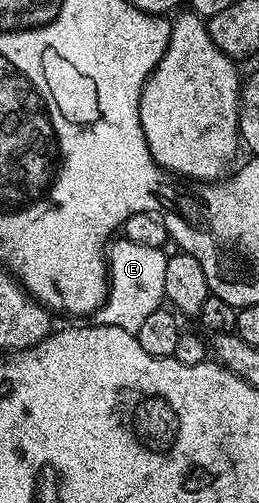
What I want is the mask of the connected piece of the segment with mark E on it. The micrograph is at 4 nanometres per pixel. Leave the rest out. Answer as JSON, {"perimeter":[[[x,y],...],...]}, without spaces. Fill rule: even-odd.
{"perimeter":[[[123,238],[111,241],[107,249],[108,257],[108,296],[104,305],[94,314],[97,324],[118,326],[122,330],[135,333],[146,322],[146,317],[154,314],[165,303],[166,262],[168,256],[162,248],[141,246]]]}

